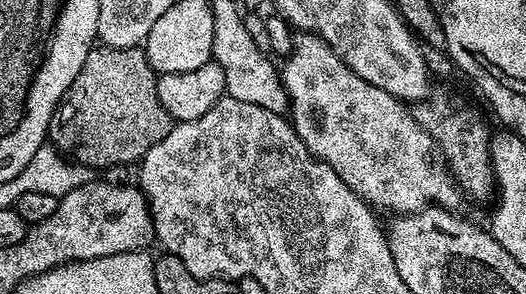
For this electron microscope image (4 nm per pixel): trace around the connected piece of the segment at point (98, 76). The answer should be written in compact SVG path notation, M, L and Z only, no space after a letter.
M99 44L91 48L88 59L84 59L84 67L80 67L76 79L72 79L68 91L58 100L48 137L55 149L69 155L77 164L97 171L137 162L161 137L168 135L170 128L172 118L160 103L158 77L148 63L145 48L113 49L110 45Z

